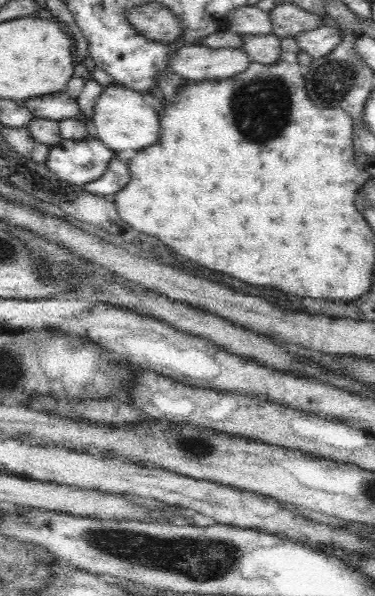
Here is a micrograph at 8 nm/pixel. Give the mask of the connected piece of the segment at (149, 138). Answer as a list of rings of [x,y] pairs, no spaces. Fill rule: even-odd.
[[[110,84],[98,96],[94,104],[94,116],[90,122],[94,124],[94,134],[104,142],[110,152],[124,152],[124,150],[144,150],[154,146],[160,140],[160,116],[158,110],[144,104],[144,94],[124,88],[122,84]]]

